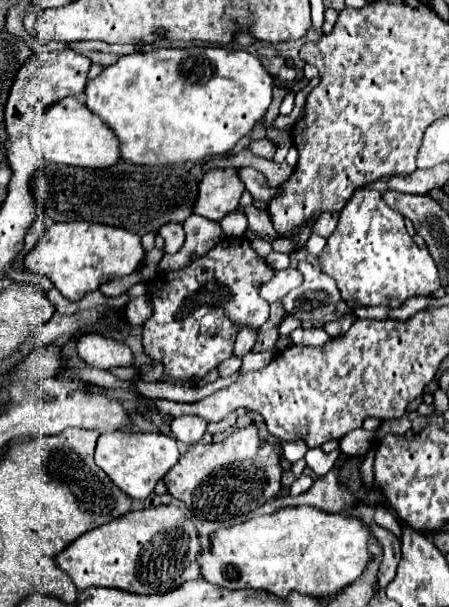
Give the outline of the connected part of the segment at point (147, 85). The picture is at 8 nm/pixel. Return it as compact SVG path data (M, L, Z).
M209 46L209 48L157 48L157 50L149 50L149 52L127 54L127 56L121 56L115 64L107 66L95 80L89 80L89 84L85 88L89 110L95 112L97 116L101 116L111 126L111 130L117 134L117 138L121 142L121 156L125 160L133 160L133 164L157 164L157 166L195 162L195 160L201 160L205 156L211 156L211 154L217 156L217 154L225 154L225 152L233 150L233 146L267 112L267 108L271 104L271 92L273 92L273 78L265 72L265 68L261 66L259 58L253 56L253 54L249 54L249 52L245 52L245 50L235 50L235 48L227 48L227 46Z

